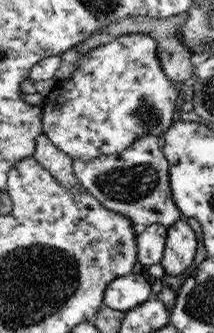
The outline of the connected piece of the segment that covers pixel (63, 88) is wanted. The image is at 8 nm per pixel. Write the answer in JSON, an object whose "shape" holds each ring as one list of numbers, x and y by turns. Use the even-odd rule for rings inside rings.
{"shape":[[144,33,114,37,110,43,85,53,76,62,73,75,57,82,53,90,45,96,41,106,43,134,51,138,73,162,90,163,100,157,130,149,140,136,152,134,161,139,163,133,173,124,176,95,178,91,160,67,156,39]]}

